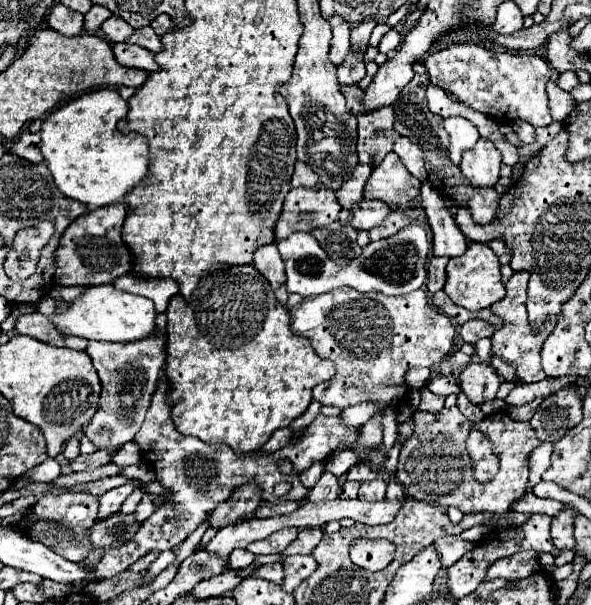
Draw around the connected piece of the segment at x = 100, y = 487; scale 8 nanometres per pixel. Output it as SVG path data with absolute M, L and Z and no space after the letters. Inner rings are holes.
M112 476L112 478L102 478L102 480L96 480L96 482L88 482L88 484L78 484L78 486L72 486L70 490L84 490L84 492L92 492L92 494L104 494L110 488L118 486L118 484L124 484L126 480L128 478L124 478L124 476Z

